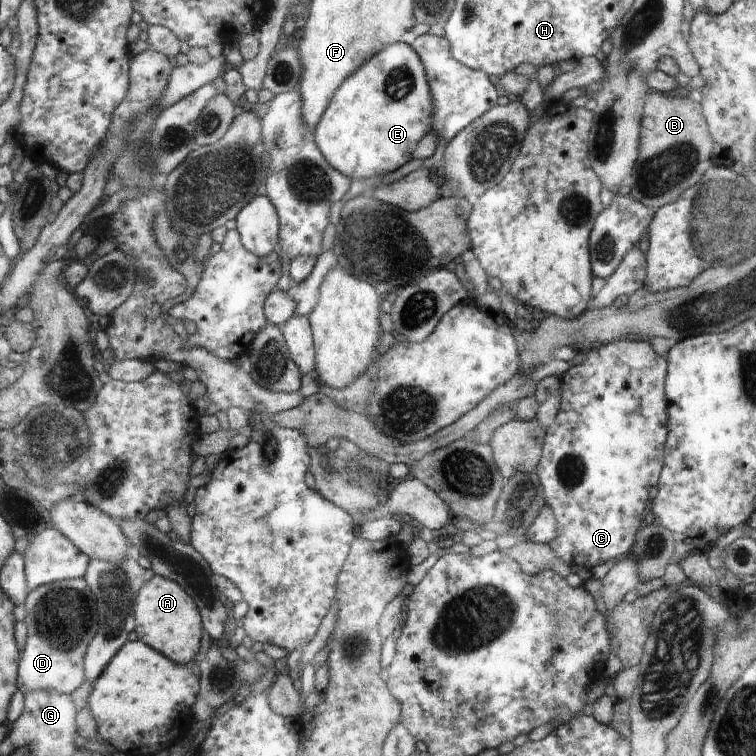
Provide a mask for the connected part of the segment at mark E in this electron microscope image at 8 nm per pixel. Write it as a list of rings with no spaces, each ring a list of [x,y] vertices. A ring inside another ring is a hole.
[[[392,44],[386,48],[386,52],[380,52],[346,84],[346,88],[340,88],[342,92],[336,92],[330,99],[329,106],[322,116],[322,124],[313,130],[318,148],[325,155],[335,169],[342,175],[355,179],[375,178],[379,180],[388,172],[396,168],[406,168],[414,156],[418,156],[418,148],[426,144],[426,136],[430,136],[432,130],[432,96],[424,74],[425,68],[418,54],[406,46],[406,44]]]

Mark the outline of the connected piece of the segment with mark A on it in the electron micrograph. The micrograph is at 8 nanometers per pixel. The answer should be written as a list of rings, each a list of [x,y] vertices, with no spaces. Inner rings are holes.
[[[154,575],[140,590],[136,598],[136,634],[140,641],[149,644],[171,661],[186,664],[194,661],[200,650],[202,623],[194,599],[173,580]]]

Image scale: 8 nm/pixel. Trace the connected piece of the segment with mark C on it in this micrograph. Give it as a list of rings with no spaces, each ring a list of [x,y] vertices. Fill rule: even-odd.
[[[622,338],[611,343],[595,344],[585,351],[585,361],[580,364],[570,365],[569,369],[560,376],[560,388],[558,390],[561,401],[560,410],[554,424],[545,431],[544,452],[538,468],[538,478],[544,490],[545,504],[552,508],[557,520],[557,537],[551,542],[551,549],[558,558],[570,566],[584,566],[588,570],[608,562],[630,556],[638,532],[646,528],[646,512],[652,509],[652,501],[655,499],[658,479],[664,468],[665,448],[669,436],[668,397],[666,394],[666,360],[652,348],[648,342],[642,342],[642,338]]]

